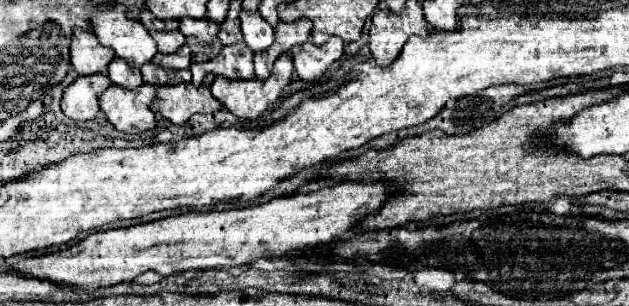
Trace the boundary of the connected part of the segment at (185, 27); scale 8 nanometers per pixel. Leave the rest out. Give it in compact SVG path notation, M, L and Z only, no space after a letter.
M182 17L180 19L180 33L186 37L196 37L202 43L212 43L218 37L218 25L204 19L192 19L192 17Z

